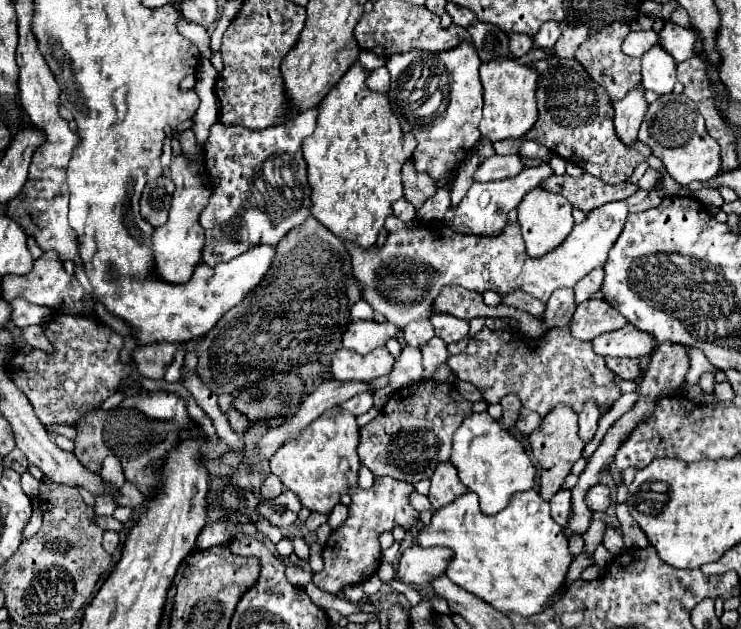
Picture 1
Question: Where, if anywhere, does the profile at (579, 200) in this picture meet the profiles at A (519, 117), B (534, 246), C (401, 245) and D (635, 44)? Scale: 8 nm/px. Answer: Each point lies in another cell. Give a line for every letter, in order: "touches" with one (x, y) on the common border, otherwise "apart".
A: apart
B: touches (559, 194)
C: touches (606, 203)
D: apart

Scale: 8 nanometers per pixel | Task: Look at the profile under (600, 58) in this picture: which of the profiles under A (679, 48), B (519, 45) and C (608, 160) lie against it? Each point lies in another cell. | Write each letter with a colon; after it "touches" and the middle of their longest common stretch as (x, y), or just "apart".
A: apart
B: apart
C: touches (594, 80)

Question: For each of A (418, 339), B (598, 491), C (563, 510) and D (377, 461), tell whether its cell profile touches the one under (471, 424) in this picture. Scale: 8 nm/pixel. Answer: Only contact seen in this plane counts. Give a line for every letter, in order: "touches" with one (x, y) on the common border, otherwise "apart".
A: apart
B: apart
C: apart
D: touches (453, 435)

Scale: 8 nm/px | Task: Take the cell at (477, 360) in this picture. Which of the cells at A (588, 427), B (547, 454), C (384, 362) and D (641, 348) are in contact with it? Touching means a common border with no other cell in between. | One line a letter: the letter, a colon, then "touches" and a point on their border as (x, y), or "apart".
A: touches (596, 403)
B: touches (562, 403)
C: apart
D: touches (595, 352)

